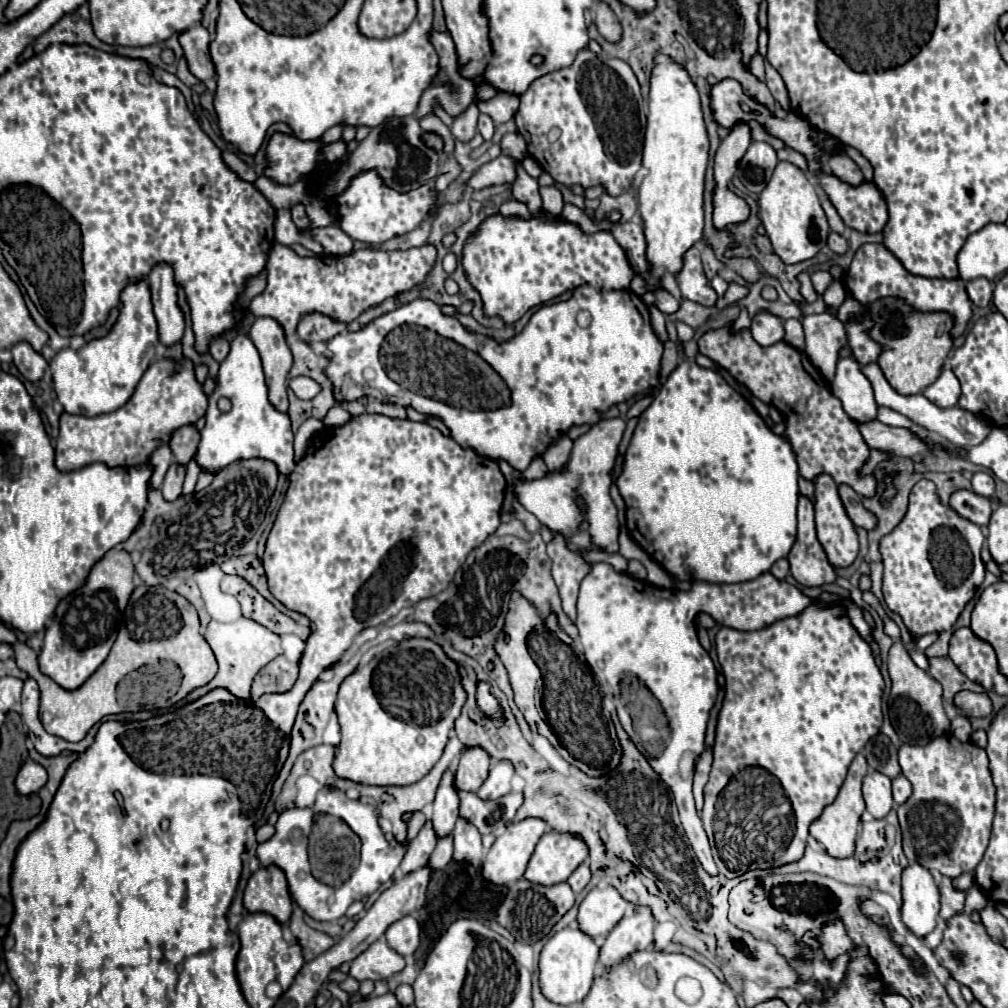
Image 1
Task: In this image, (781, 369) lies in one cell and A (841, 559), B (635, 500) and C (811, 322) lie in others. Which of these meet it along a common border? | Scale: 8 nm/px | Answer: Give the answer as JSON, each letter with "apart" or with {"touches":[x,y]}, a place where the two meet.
{"A":{"touches":[829,476]},"B":{"touches":[795,454]},"C":{"touches":[816,366]}}

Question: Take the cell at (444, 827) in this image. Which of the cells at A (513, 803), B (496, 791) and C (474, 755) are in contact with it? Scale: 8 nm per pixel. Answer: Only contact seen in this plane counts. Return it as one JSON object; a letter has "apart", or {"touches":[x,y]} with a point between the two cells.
{"A":{"touches":[460,803]},"B":"apart","C":{"touches":[455,784]}}

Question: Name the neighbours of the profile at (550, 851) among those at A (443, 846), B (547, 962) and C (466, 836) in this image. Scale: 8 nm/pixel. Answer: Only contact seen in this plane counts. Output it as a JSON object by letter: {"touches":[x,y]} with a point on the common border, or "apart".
{"A":"apart","B":"apart","C":"apart"}

